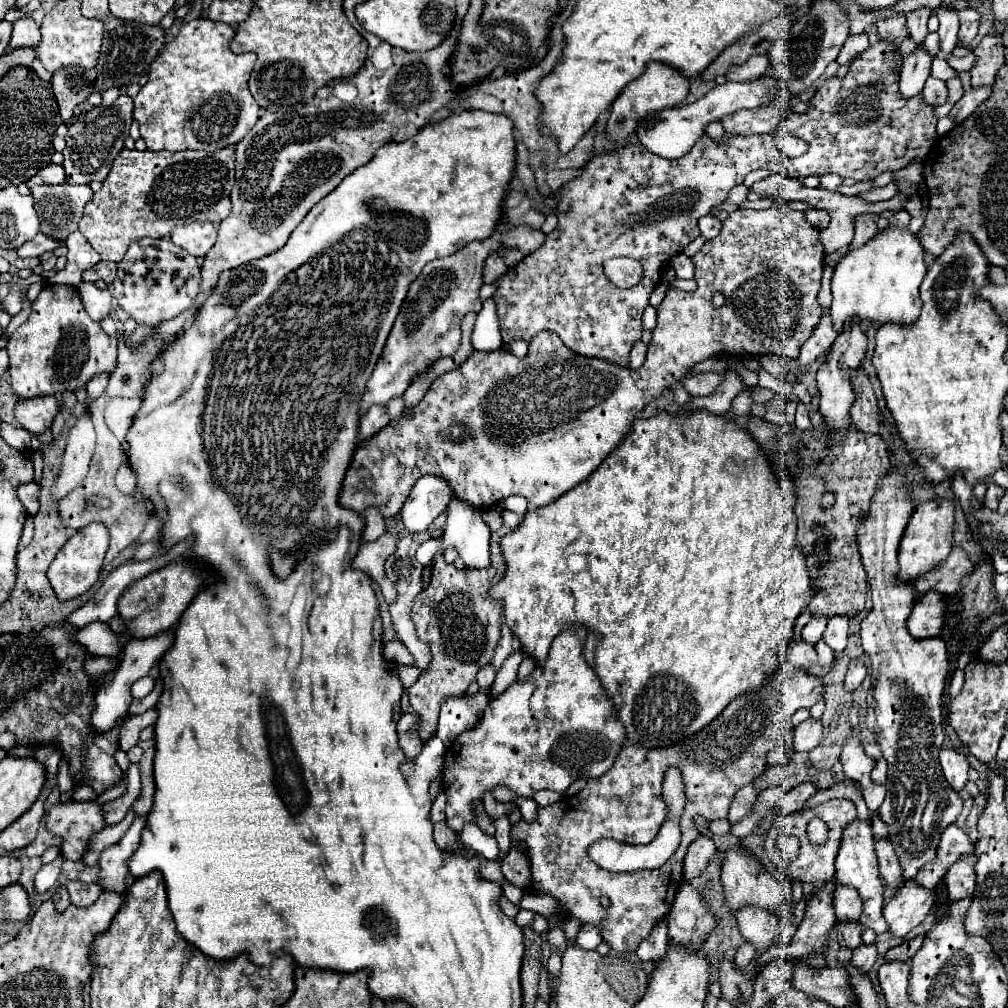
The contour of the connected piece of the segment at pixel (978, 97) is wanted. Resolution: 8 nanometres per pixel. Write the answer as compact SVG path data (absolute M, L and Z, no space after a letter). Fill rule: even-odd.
M970 88L970 90L966 90L964 96L954 104L954 108L950 110L948 116L950 116L956 124L964 122L964 120L990 96L990 90L992 90L992 88L982 88L982 90Z

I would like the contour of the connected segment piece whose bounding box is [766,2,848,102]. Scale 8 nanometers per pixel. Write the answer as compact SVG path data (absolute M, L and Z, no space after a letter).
M816 2L814 8L808 14L804 14L796 24L792 24L792 28L788 32L784 32L784 34L780 34L776 38L774 46L768 52L770 66L766 70L766 76L780 80L782 86L788 90L790 100L800 102L800 94L806 92L824 74L826 66L838 58L840 48L842 48L846 38L848 38L848 18L846 18L846 12L838 4L834 4L834 2Z

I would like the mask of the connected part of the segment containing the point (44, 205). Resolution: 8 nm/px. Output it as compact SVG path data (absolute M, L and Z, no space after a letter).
M36 186L32 190L36 210L42 222L42 232L52 238L64 240L68 234L78 230L84 204L92 196L88 186Z

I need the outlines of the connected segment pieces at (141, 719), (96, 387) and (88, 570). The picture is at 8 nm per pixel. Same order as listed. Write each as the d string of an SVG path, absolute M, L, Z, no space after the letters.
M150 708L138 716L128 716L120 728L120 748L128 752L138 742L140 732L152 724L156 724L156 708Z
M96 374L96 376L86 384L88 396L90 396L90 398L98 398L98 396L106 390L108 380L110 380L110 374Z
M92 522L88 524L86 528L78 530L62 548L60 552L56 554L54 562L50 564L48 568L48 580L56 592L56 596L60 600L70 600L70 598L76 598L84 592L88 592L94 582L98 580L98 574L100 574L100 568L102 568L102 560L104 560L104 554L108 550L108 540L110 540L110 534L108 534L108 528L102 524L102 522Z

